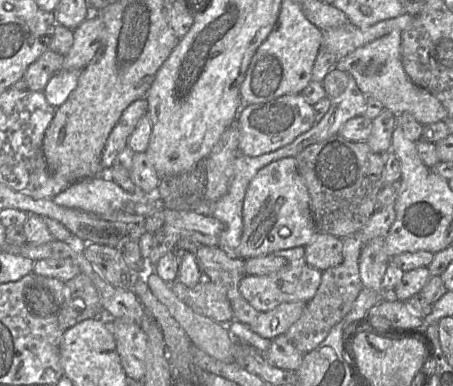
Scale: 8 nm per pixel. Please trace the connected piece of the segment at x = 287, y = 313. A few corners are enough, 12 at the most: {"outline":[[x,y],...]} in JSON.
{"outline":[[303,301],[261,312],[248,326],[263,338],[285,334],[300,318]]}

